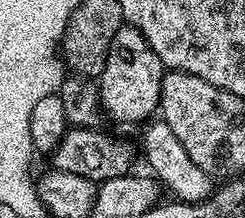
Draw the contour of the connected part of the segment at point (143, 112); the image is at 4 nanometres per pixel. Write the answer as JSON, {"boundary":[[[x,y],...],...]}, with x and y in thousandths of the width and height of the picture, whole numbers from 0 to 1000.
{"boundary":[[[502,110],[461,161],[461,197],[445,197],[437,239],[437,312],[424,317],[416,353],[400,358],[404,477],[416,514],[437,518],[469,555],[584,555],[645,505],[649,440],[657,436],[657,381],[665,376],[669,321],[649,307],[633,317],[518,317],[535,280],[567,261],[576,234],[600,225],[600,183],[576,142],[559,142],[543,119]]]}

